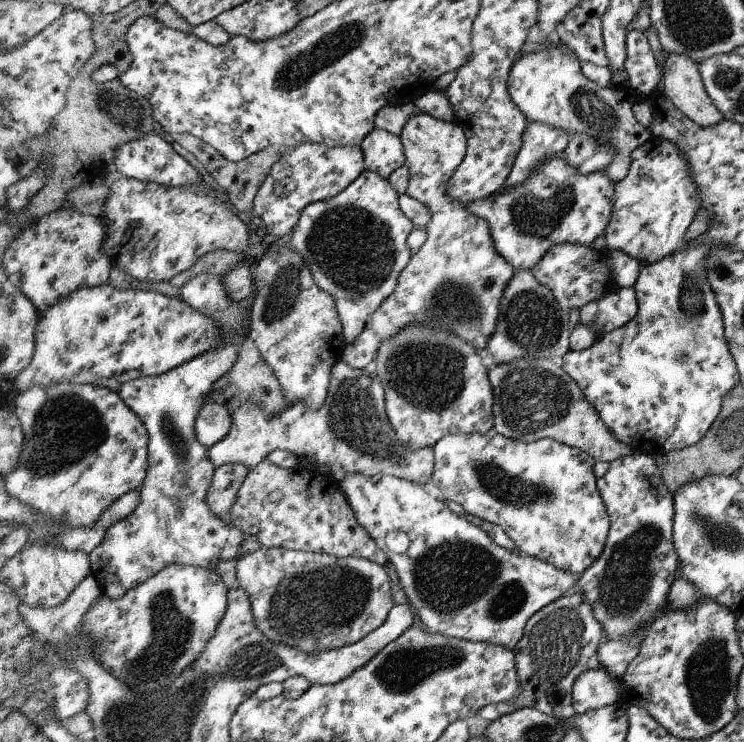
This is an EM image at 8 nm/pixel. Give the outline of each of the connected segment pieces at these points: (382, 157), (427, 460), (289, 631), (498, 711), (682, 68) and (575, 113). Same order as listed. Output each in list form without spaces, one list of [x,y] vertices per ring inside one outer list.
[[[378,127],[364,138],[360,147],[366,157],[366,169],[385,179],[398,170],[406,158],[400,137]]]
[[[336,362],[331,373],[331,384],[328,386],[327,398],[318,410],[310,410],[304,402],[294,403],[279,415],[268,414],[262,406],[254,402],[240,402],[238,408],[231,413],[232,428],[228,438],[210,447],[208,454],[212,462],[220,466],[226,464],[242,464],[248,466],[248,471],[268,458],[274,450],[287,450],[296,454],[301,461],[309,461],[312,465],[328,466],[333,480],[344,480],[350,474],[394,475],[398,478],[426,484],[431,480],[435,470],[435,454],[433,448],[418,448],[411,451],[404,444],[398,442],[394,428],[387,417],[386,387],[380,382],[375,373],[368,373],[366,369],[355,369],[345,362]]]
[[[261,546],[254,552],[241,555],[236,562],[237,585],[247,591],[248,598],[251,600],[251,611],[254,615],[254,622],[259,627],[260,632],[268,638],[270,642],[276,644],[286,644],[292,648],[298,648],[302,652],[318,652],[339,649],[340,647],[354,644],[364,637],[367,637],[373,630],[379,628],[387,620],[388,614],[396,605],[391,595],[391,578],[384,572],[384,568],[376,562],[366,560],[366,558],[356,558],[348,556],[348,558],[337,557],[326,553],[311,553],[310,551],[297,551],[280,547],[264,547]]]
[[[574,593],[572,596],[560,597],[547,604],[528,620],[524,627],[524,636],[513,650],[522,694],[509,702],[484,706],[477,714],[481,723],[488,724],[526,707],[544,711],[560,720],[570,720],[574,714],[572,686],[576,678],[586,670],[600,668],[598,649],[605,641],[604,628],[596,620],[594,611],[584,596]]]
[[[663,50],[664,64],[662,70],[664,71],[664,93],[668,99],[669,105],[676,108],[692,118],[692,122],[696,122],[698,126],[706,128],[706,126],[714,126],[724,119],[723,113],[719,107],[712,102],[711,96],[707,93],[704,86],[702,72],[699,70],[699,64],[694,60],[690,60],[690,56],[686,54],[670,54]]]
[[[561,41],[557,45],[551,42],[545,49],[524,54],[515,61],[508,87],[512,102],[524,112],[529,122],[544,122],[552,128],[566,130],[571,137],[586,134],[598,144],[610,144],[614,148],[614,160],[604,172],[612,182],[617,183],[627,177],[632,153],[653,136],[651,130],[638,124],[632,114],[632,106],[638,100],[636,90],[614,84],[601,88],[590,81],[582,73],[576,52]]]

